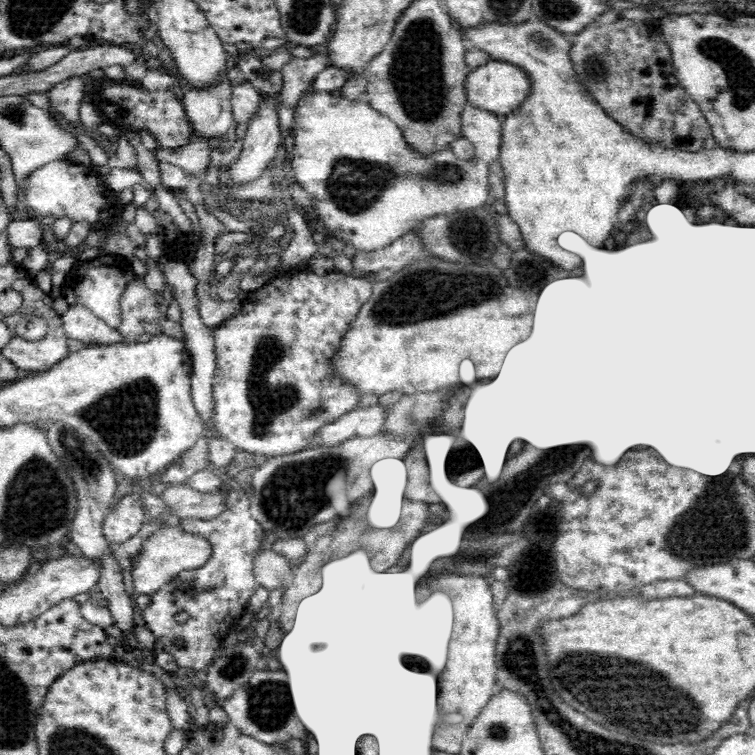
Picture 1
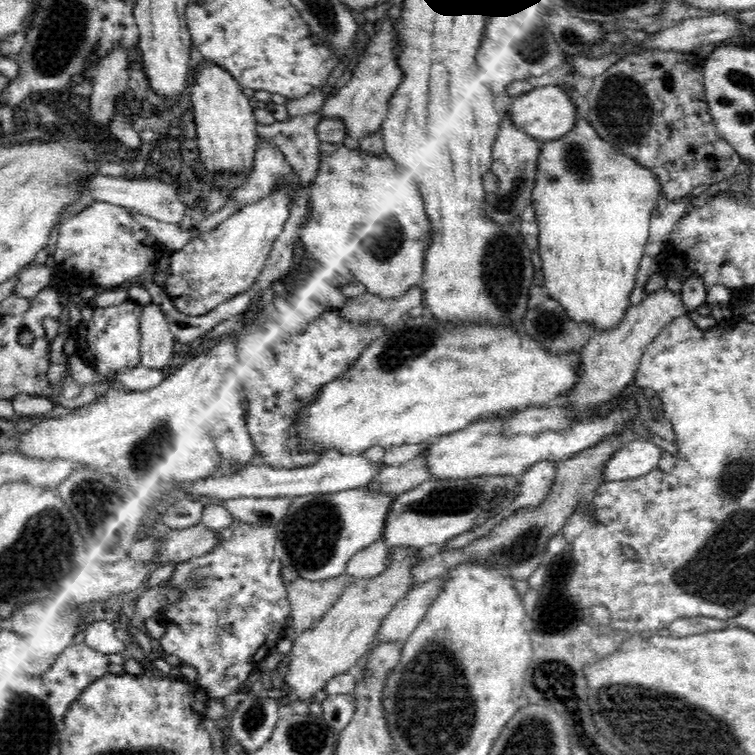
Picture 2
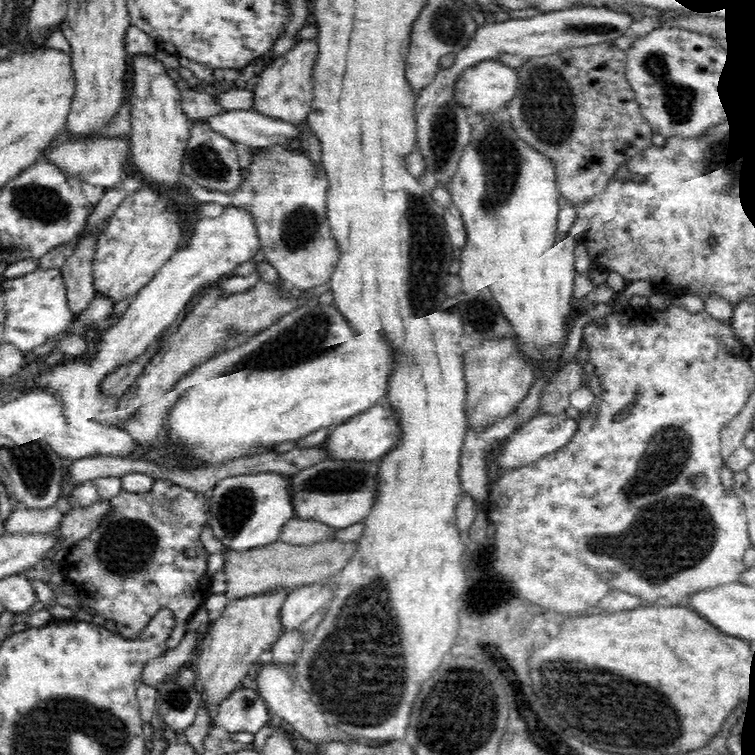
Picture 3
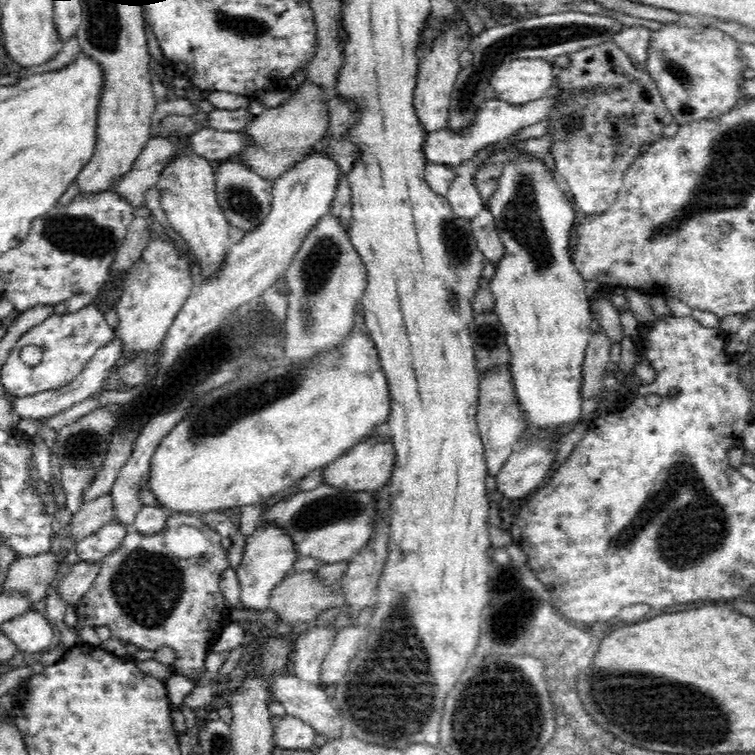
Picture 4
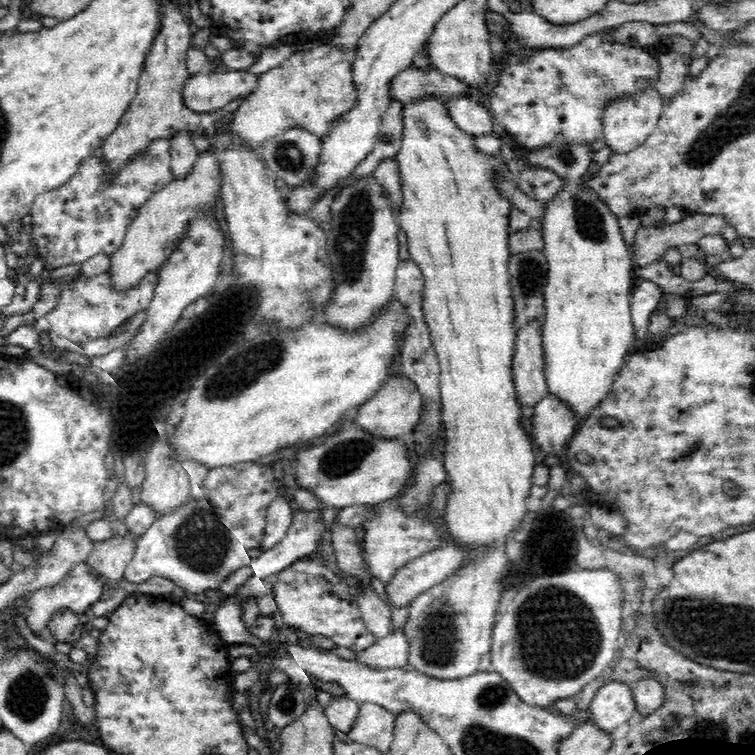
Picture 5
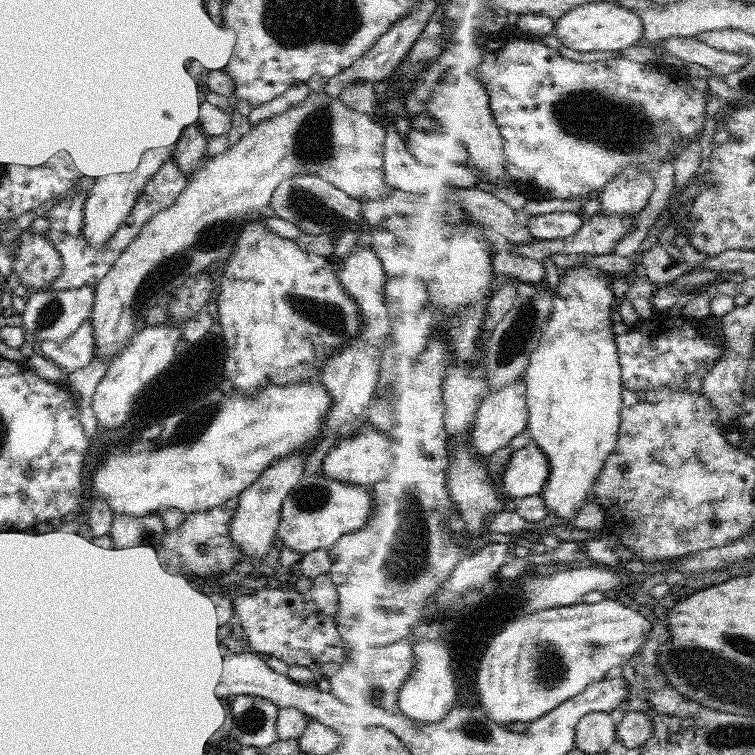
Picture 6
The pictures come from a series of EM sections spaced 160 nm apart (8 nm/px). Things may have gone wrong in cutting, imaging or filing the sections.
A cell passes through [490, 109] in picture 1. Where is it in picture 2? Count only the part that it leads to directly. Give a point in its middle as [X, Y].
[547, 114]

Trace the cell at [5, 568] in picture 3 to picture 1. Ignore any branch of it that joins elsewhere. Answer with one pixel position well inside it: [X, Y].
[126, 518]

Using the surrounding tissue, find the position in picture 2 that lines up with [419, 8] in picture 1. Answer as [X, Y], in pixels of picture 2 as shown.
[439, 52]

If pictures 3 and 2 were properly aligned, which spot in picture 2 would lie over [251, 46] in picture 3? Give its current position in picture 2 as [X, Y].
[323, 77]

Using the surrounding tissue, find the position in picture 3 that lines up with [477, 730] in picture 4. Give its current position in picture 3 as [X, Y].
[445, 713]

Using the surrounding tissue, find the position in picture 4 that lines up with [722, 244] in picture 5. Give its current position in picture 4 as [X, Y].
[683, 319]

